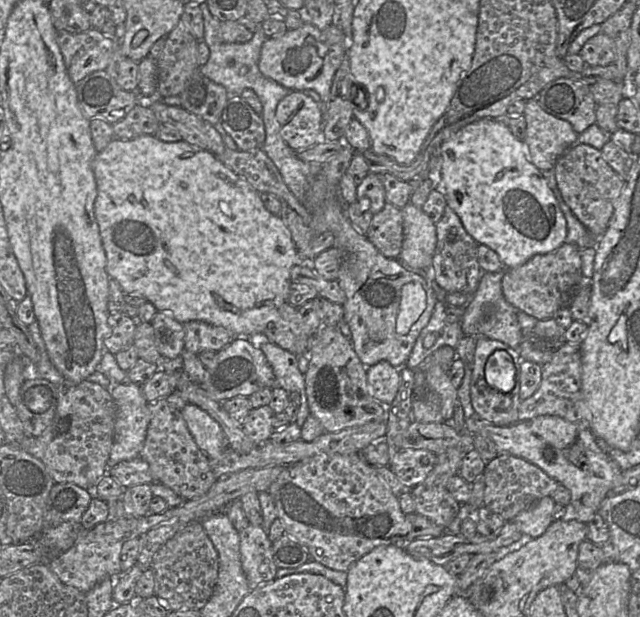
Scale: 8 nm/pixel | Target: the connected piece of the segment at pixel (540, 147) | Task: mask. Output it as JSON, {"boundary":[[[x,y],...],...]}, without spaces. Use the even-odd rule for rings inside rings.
{"boundary":[[[537,98],[525,102],[524,143],[531,162],[541,171],[554,169],[557,160],[577,141],[572,125],[546,112]]]}

